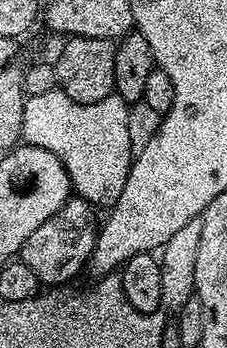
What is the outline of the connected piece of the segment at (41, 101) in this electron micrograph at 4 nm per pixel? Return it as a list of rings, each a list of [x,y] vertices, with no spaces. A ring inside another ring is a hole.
[[[57,89],[35,96],[26,95],[21,142],[31,147],[48,149],[48,153],[56,153],[56,157],[60,157],[60,165],[64,165],[64,169],[68,173],[71,188],[87,203],[109,209],[114,206],[120,193],[124,193],[124,181],[128,181],[130,172],[132,162],[130,111],[132,111],[131,104],[123,101],[116,93],[91,103],[72,101],[72,97],[68,97],[68,93]]]

